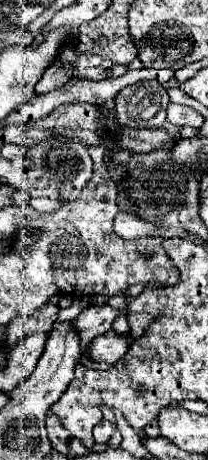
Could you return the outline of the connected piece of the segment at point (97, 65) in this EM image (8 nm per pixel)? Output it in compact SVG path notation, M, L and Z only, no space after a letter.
M66 46L60 52L60 60L70 62L70 66L74 68L75 77L91 80L103 80L110 78L110 76L120 76L127 70L144 68L144 65L138 58L134 59L129 65L124 66L114 64L112 60L106 60L106 58L102 58L98 54L78 53L72 46Z

